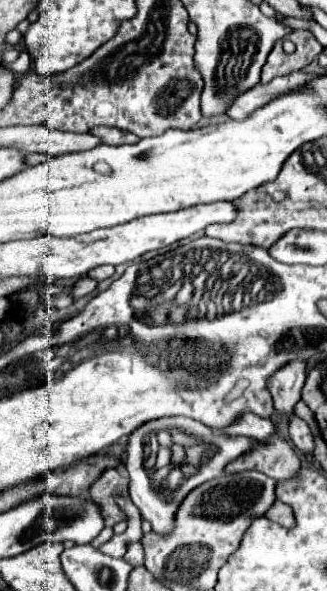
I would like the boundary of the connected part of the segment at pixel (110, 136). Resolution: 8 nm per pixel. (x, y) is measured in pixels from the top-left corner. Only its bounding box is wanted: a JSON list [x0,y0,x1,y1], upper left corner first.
[90,127,140,145]

